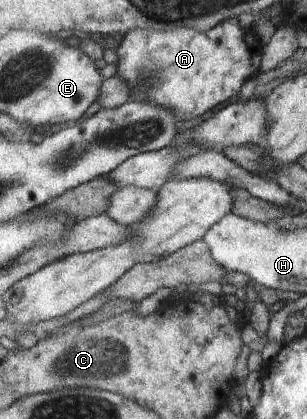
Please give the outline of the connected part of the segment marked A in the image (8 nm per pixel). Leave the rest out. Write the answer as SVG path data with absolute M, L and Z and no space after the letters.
M236 18L224 20L207 32L191 27L181 27L165 32L135 28L133 32L127 34L125 42L119 47L119 62L116 65L119 74L130 82L133 98L165 107L176 113L179 121L197 120L197 116L233 98L241 90L243 82L259 70L259 56L257 56L257 64L253 66L255 56L251 54L251 48L245 44L243 34L245 32Z

